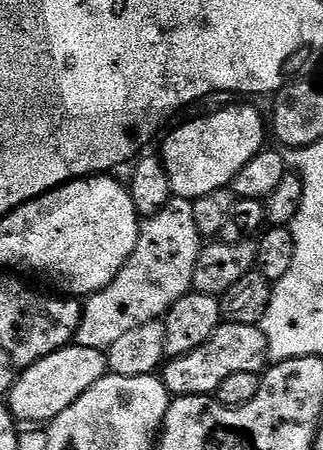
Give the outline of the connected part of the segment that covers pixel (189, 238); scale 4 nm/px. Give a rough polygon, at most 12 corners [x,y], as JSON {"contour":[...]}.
{"contour":[[193,202],[142,221],[135,252],[84,299],[73,342],[107,352],[193,290]]}

